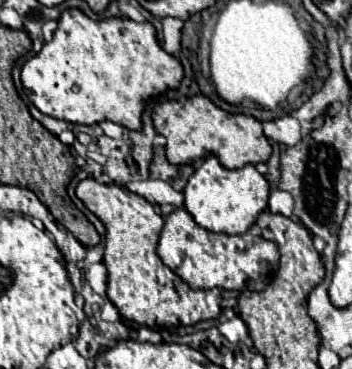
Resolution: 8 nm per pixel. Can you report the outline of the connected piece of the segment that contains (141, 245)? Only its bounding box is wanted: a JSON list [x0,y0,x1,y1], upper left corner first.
[76,177,222,327]

